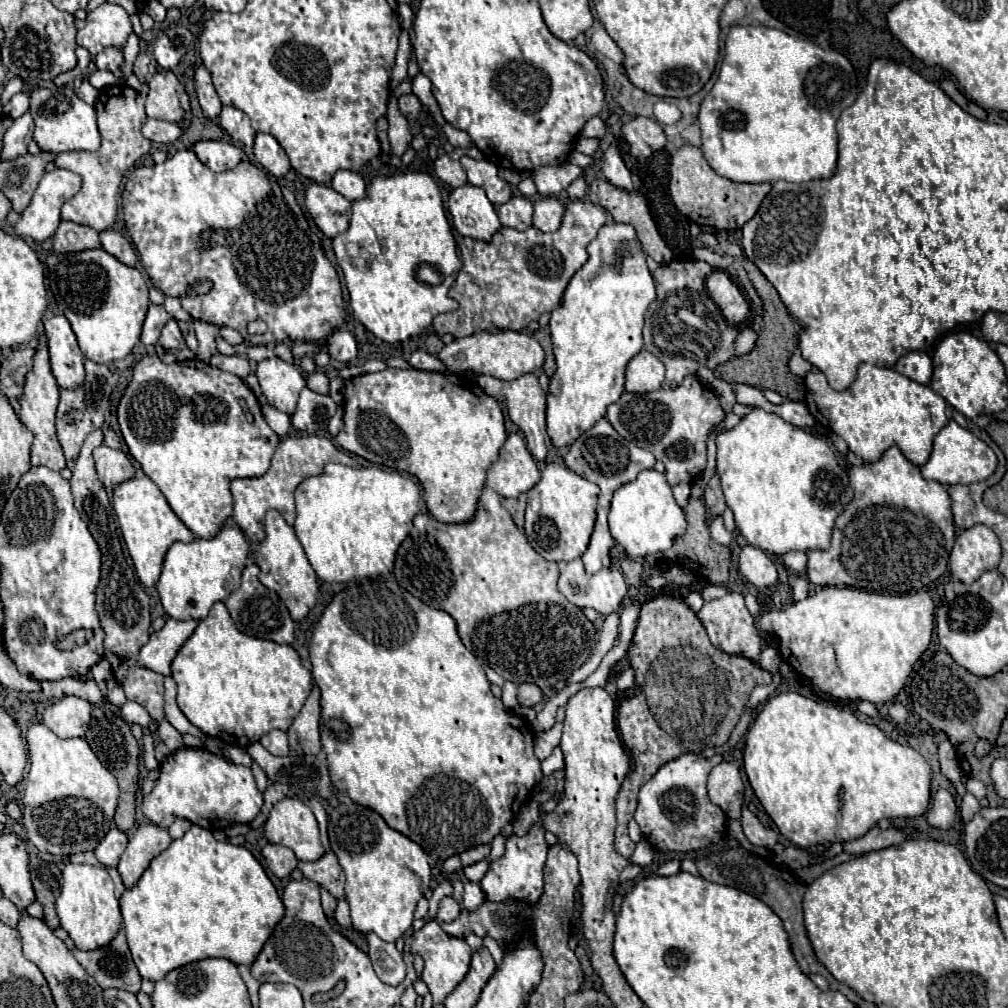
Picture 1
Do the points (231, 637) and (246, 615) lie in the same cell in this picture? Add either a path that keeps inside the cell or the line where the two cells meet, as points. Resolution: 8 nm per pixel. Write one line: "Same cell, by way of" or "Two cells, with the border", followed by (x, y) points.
Two cells, with the border (225, 603), (233, 619), (233, 624), (235, 624), (239, 632), (247, 636), (253, 636), (253, 638), (272, 640), (277, 644), (291, 645)

